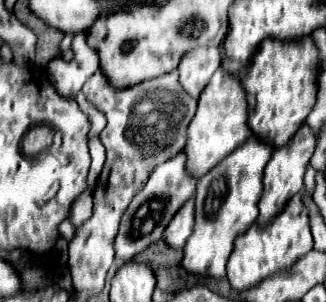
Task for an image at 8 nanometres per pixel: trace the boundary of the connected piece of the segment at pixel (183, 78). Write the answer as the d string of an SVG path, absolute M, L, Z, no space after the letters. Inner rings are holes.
M216 47L192 49L182 57L178 65L180 83L192 97L198 97L218 67L220 55Z

